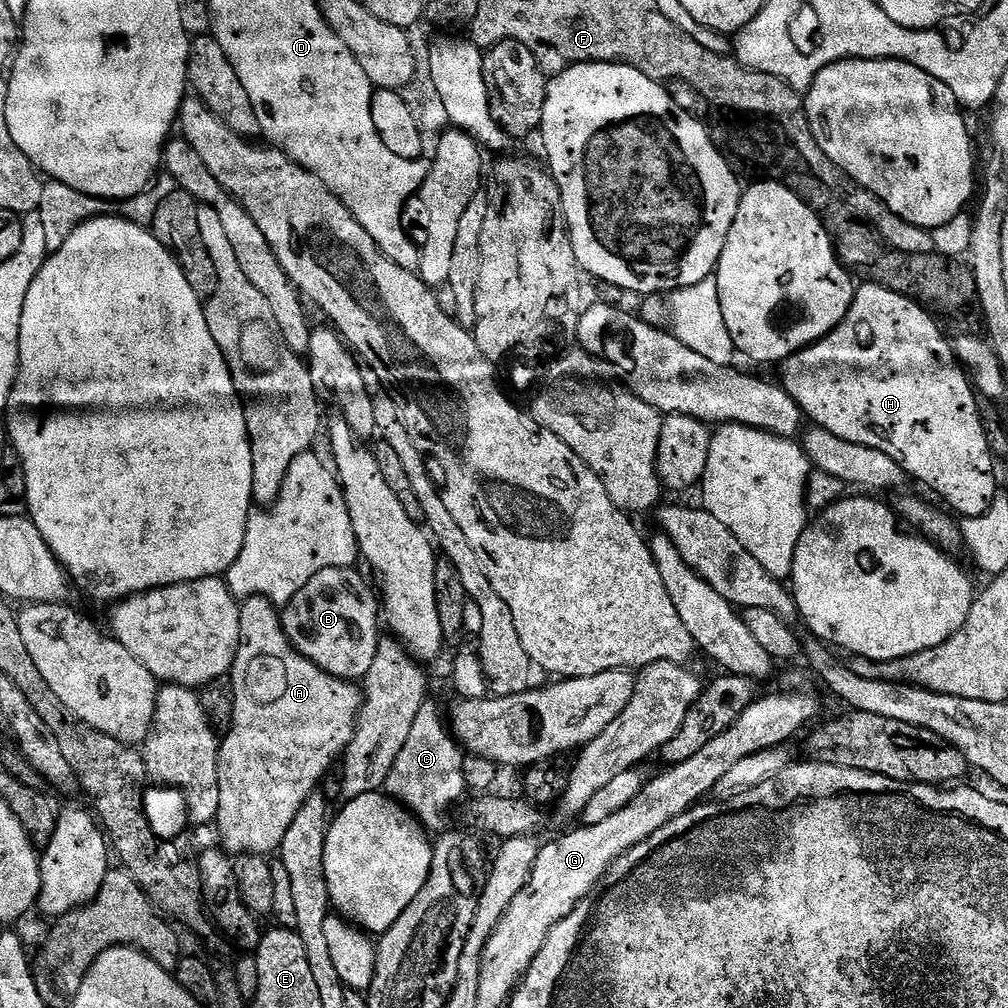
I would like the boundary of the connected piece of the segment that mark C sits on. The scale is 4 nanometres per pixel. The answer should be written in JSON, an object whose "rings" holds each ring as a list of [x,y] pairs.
{"rings":[[[426,702],[422,710],[418,710],[410,738],[406,738],[406,746],[402,746],[402,754],[398,754],[398,762],[394,762],[394,770],[390,770],[384,788],[387,795],[400,801],[429,833],[440,834],[449,827],[448,811],[465,799],[468,784],[463,772],[466,753],[452,735],[445,713],[443,716],[439,706],[432,703]]]}

